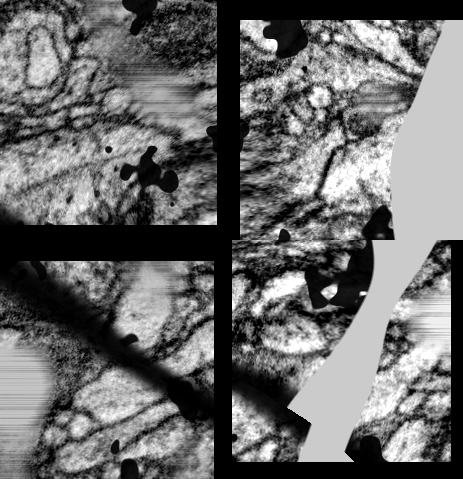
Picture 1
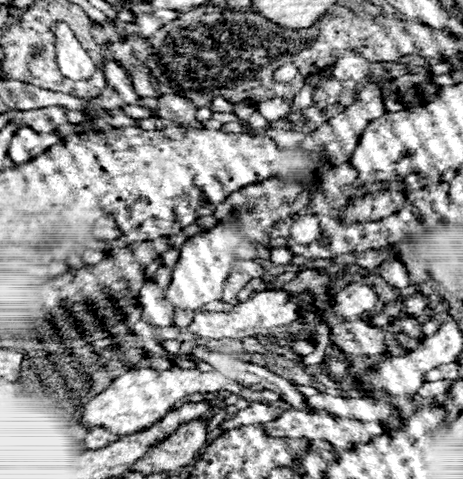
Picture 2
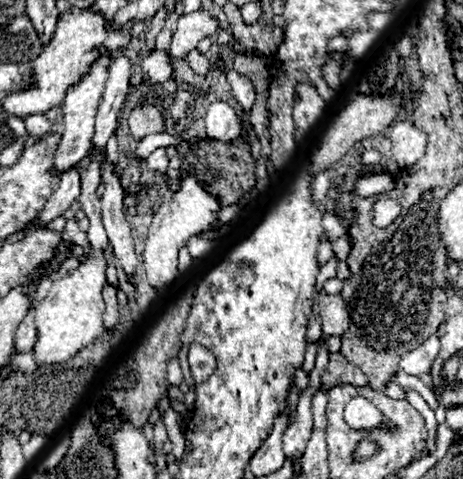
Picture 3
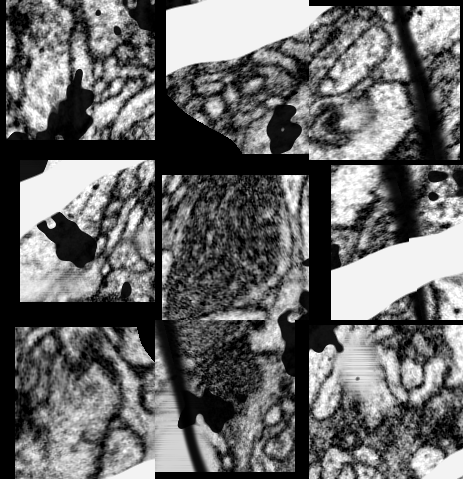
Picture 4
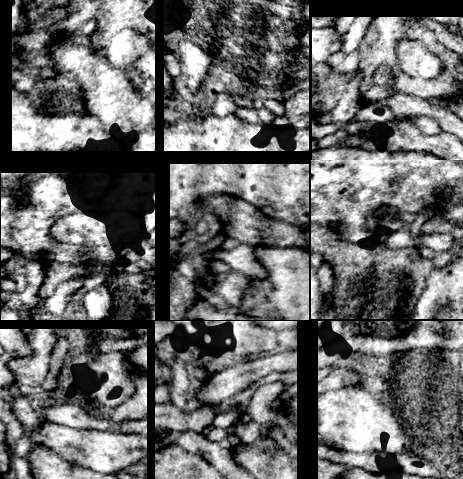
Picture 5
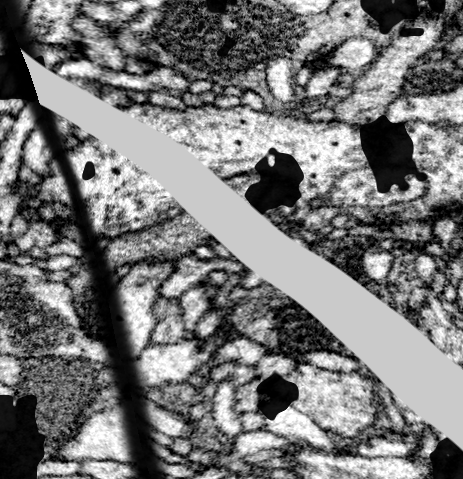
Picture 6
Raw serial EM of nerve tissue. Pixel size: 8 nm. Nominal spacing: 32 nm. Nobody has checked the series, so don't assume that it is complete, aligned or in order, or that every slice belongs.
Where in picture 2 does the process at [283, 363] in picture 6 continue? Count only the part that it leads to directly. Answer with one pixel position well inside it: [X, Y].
[301, 348]

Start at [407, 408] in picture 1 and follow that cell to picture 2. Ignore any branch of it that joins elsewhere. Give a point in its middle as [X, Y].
[430, 391]

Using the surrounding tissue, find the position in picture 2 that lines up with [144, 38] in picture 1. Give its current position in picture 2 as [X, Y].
[178, 52]

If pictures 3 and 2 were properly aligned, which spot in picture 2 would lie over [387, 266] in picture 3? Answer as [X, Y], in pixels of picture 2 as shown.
[235, 65]

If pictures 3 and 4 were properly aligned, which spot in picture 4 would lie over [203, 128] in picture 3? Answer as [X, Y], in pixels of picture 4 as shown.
[422, 440]

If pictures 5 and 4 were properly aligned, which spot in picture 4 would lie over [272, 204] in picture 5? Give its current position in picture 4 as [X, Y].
[445, 284]

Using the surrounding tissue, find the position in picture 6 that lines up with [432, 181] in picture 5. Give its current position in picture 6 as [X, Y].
[64, 203]

